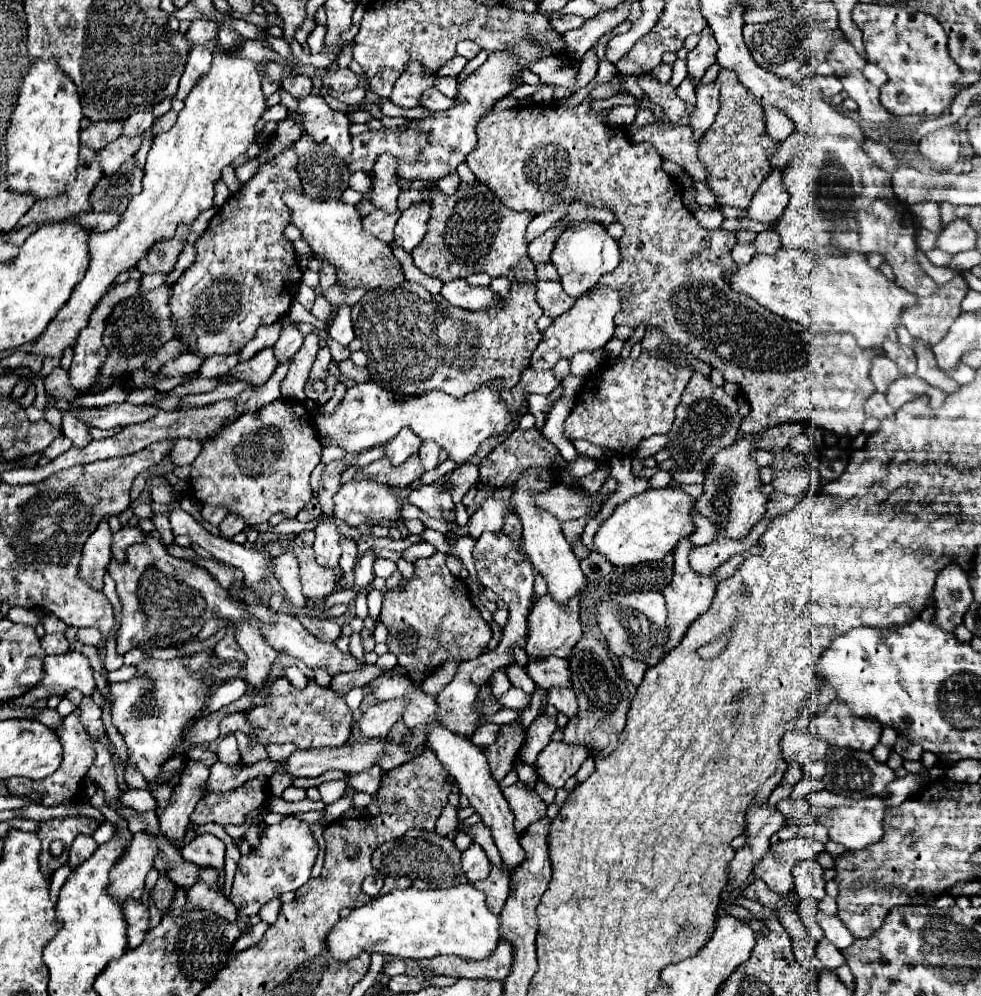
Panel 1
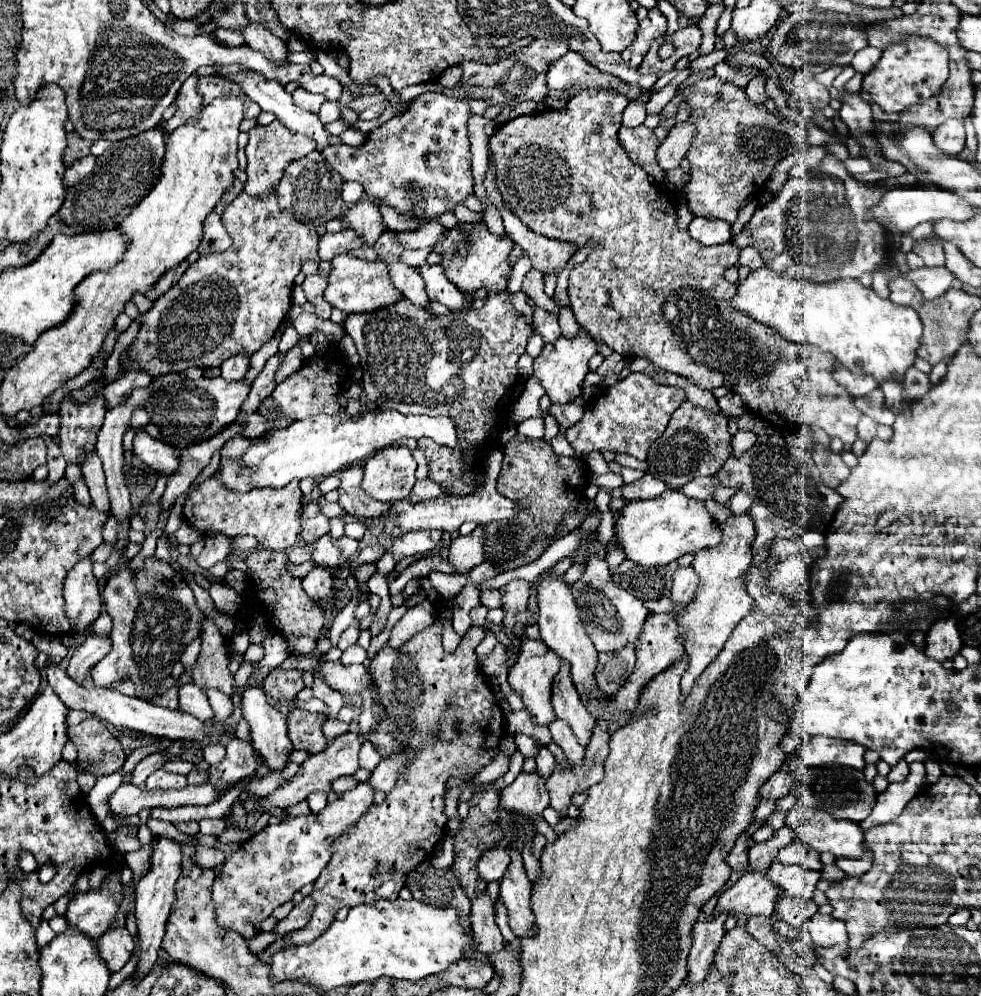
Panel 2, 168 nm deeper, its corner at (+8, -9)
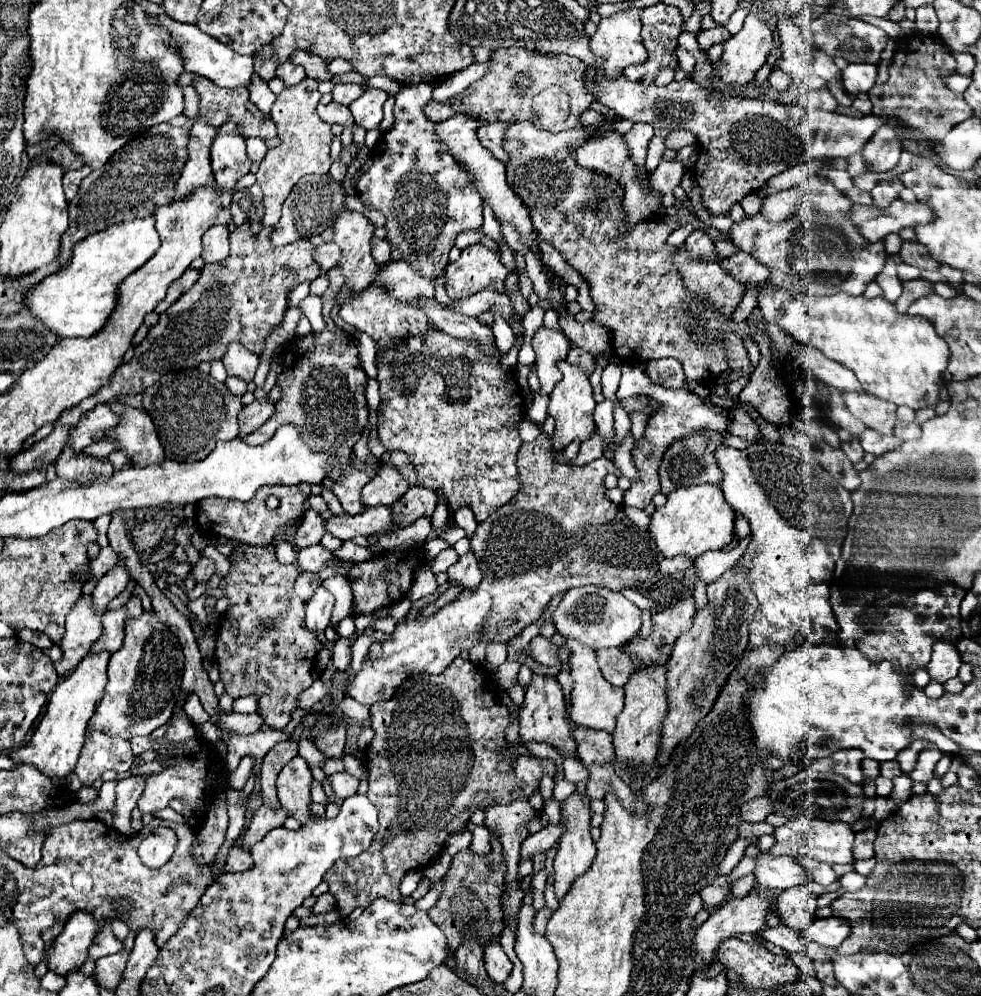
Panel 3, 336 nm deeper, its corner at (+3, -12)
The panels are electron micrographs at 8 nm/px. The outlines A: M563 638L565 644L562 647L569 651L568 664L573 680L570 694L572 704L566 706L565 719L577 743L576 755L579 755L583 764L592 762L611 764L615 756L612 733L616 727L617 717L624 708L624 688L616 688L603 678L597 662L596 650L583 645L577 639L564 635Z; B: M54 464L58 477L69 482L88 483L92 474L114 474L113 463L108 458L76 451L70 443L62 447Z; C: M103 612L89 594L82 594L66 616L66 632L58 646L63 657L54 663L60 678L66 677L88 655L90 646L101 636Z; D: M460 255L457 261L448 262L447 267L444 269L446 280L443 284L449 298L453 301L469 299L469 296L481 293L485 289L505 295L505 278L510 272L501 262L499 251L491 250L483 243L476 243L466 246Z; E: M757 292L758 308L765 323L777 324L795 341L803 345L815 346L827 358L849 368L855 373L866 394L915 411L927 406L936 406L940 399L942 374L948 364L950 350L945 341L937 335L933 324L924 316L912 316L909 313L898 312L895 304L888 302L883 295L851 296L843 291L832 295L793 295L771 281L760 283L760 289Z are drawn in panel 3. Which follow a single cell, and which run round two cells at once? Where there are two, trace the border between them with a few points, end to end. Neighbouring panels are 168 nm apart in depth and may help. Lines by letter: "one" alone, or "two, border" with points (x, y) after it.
A: two, border (571, 705), (571, 718), (577, 724), (594, 729), (604, 729), (611, 733)
B: one
C: one
D: one
E: one

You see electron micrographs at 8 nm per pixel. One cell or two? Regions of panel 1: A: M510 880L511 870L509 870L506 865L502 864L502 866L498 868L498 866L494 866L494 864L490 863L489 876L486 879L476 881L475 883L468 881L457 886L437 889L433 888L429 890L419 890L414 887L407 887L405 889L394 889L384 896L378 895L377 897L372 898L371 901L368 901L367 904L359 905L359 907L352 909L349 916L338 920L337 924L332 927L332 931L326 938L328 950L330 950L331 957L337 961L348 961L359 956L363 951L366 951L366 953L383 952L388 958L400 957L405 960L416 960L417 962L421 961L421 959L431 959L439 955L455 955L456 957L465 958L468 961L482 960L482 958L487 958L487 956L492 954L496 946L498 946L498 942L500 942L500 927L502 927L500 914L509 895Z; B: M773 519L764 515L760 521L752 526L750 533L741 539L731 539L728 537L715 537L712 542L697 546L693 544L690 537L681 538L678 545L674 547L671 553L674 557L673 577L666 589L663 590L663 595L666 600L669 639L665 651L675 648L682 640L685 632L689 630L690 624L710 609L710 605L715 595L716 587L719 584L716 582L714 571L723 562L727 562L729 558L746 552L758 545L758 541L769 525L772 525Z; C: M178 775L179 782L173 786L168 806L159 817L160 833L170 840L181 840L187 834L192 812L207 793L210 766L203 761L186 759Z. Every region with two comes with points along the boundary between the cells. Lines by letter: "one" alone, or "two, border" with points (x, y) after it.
A: two, border (474, 883), (478, 889), (483, 891), (485, 904), (494, 913), (499, 915)
B: two, border (695, 548), (688, 554), (689, 565), (698, 573), (713, 573)
C: one

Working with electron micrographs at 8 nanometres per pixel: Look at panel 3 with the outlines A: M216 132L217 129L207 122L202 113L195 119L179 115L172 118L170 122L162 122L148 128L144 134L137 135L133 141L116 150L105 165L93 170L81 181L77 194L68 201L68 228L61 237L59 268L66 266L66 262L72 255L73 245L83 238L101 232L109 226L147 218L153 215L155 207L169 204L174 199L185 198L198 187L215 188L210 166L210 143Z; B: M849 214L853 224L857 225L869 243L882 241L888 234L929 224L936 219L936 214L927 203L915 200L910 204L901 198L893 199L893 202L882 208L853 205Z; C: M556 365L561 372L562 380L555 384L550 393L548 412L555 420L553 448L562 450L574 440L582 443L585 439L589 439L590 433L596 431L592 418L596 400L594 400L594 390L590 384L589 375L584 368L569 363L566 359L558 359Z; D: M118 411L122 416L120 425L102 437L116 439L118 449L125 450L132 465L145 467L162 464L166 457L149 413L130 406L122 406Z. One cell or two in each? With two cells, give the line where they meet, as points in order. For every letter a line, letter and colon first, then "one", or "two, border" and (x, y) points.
A: two, border (195, 119), (189, 127), (184, 165), (174, 188), (175, 198)
B: one
C: one
D: one

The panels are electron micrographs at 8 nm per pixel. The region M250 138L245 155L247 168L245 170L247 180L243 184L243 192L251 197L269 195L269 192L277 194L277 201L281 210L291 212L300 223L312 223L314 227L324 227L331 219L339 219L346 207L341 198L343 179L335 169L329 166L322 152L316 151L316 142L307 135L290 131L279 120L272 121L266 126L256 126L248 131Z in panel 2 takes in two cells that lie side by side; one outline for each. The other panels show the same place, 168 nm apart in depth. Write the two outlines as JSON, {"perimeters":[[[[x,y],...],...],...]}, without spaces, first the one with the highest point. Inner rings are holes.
{"perimeters":[[[[279,120],[272,121],[266,126],[250,129],[248,137],[250,140],[244,148],[247,158],[245,170],[247,180],[243,184],[243,192],[251,197],[265,196],[269,195],[269,192],[275,192],[288,165],[316,150],[316,142],[307,135],[288,130]]],[[[315,150],[288,165],[275,193],[281,210],[291,212],[300,223],[324,227],[331,219],[341,218],[346,207],[341,198],[342,184],[341,175],[329,166],[322,152]]]]}

